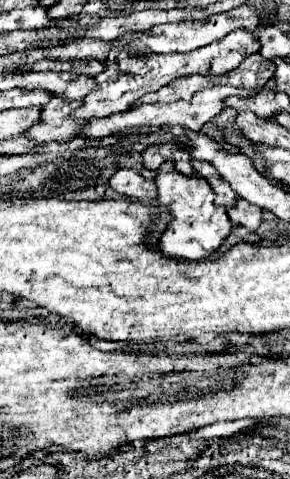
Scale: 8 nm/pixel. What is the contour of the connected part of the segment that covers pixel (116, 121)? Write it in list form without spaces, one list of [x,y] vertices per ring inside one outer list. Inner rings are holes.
[[[212,86],[212,88],[204,88],[200,92],[194,94],[192,102],[174,102],[174,104],[140,104],[128,112],[122,114],[112,114],[108,118],[94,118],[90,120],[90,124],[84,128],[82,136],[86,138],[104,138],[110,136],[114,132],[126,132],[130,128],[142,128],[142,126],[182,126],[182,128],[200,131],[200,129],[212,120],[216,114],[220,114],[220,110],[224,108],[224,100],[228,96],[254,96],[258,90],[240,90],[240,88],[232,88],[232,86]]]

